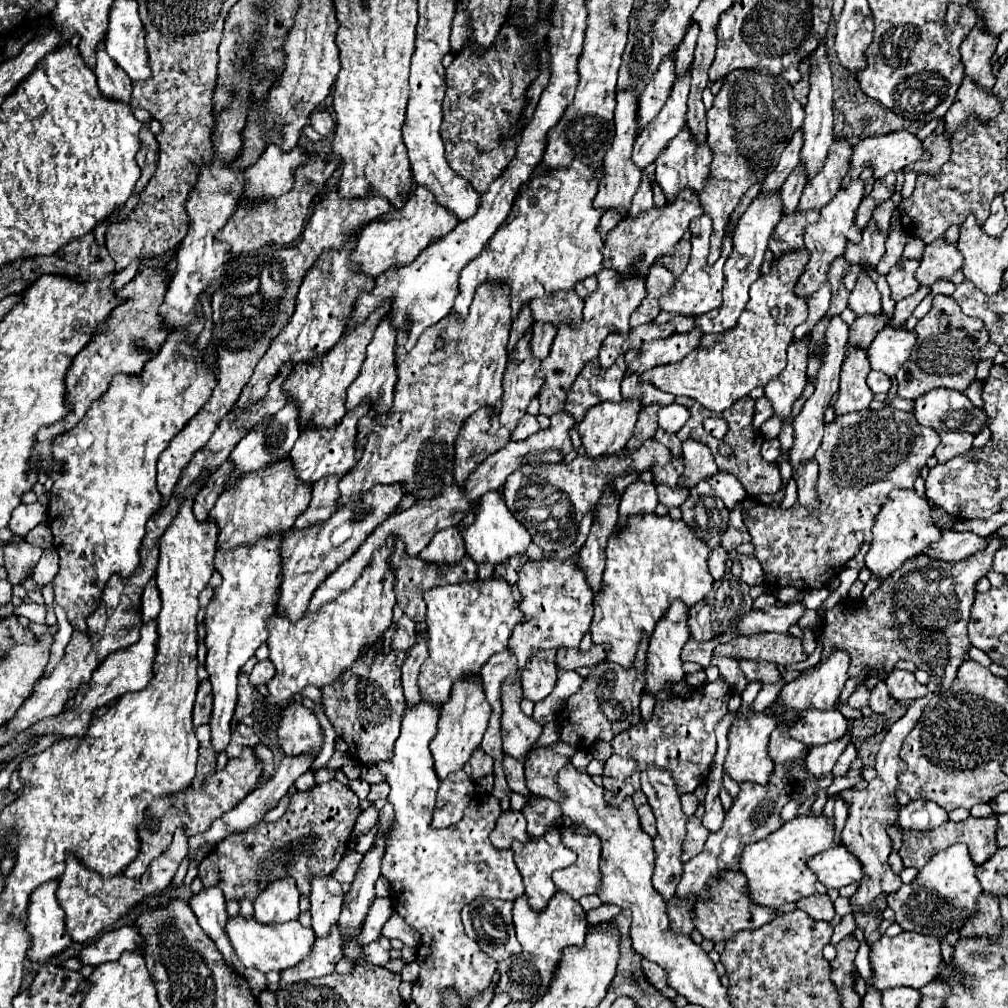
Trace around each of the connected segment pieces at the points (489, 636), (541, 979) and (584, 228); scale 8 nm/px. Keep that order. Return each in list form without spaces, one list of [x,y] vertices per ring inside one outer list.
[[[502,578],[438,586],[428,590],[424,600],[430,656],[420,668],[418,686],[422,700],[440,708],[450,700],[452,686],[458,680],[478,678],[484,662],[506,648],[514,626],[522,622],[522,612],[510,594],[510,584]]]
[[[556,892],[554,900],[550,900],[544,912],[534,912],[528,906],[526,896],[514,900],[514,926],[516,926],[518,942],[522,944],[522,952],[498,964],[498,982],[494,986],[494,996],[506,992],[510,994],[512,1002],[524,1002],[528,998],[542,998],[550,988],[554,972],[562,960],[564,948],[584,946],[586,924],[588,924],[586,912],[576,900],[566,896],[566,892]]]
[[[572,164],[564,170],[550,170],[550,176],[532,176],[528,188],[514,200],[514,206],[498,228],[498,232],[490,238],[486,248],[476,256],[462,272],[460,272],[460,292],[454,300],[454,314],[464,318],[476,294],[476,288],[482,284],[506,284],[512,296],[512,318],[520,314],[520,310],[530,304],[534,298],[552,298],[560,290],[574,290],[578,282],[594,276],[602,270],[602,238],[598,236],[598,222],[602,218],[602,210],[592,206],[592,200],[598,192],[598,184],[592,178],[594,168],[586,168],[584,164]]]

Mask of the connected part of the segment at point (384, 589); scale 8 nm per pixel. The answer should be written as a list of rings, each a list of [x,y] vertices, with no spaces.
[[[394,544],[380,548],[374,554],[370,568],[362,572],[354,586],[342,592],[342,596],[338,596],[330,604],[326,604],[318,614],[306,614],[296,624],[288,622],[282,614],[274,614],[268,620],[266,628],[270,634],[266,644],[270,648],[270,660],[276,666],[276,676],[268,684],[266,696],[266,700],[272,700],[268,704],[272,714],[258,716],[258,726],[262,734],[270,732],[270,722],[280,716],[284,706],[302,698],[302,690],[306,686],[330,686],[340,680],[348,668],[352,668],[352,664],[362,656],[364,648],[370,646],[374,650],[382,650],[382,638],[386,628],[392,624],[392,610],[396,606],[396,596],[392,588],[394,578],[386,562],[392,548]]]

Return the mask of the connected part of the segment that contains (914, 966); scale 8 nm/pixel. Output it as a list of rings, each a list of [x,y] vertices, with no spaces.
[[[902,932],[894,938],[882,936],[878,944],[874,944],[870,952],[870,964],[874,970],[874,988],[886,990],[886,988],[896,988],[896,986],[906,986],[906,984],[918,984],[910,988],[924,988],[926,984],[938,980],[942,974],[942,954],[940,954],[940,940],[934,936],[924,936],[916,932]]]

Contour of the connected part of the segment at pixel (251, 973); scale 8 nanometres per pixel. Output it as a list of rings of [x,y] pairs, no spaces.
[[[247,968],[244,972],[244,978],[248,982],[252,993],[258,997],[262,990],[266,990],[268,985],[266,983],[265,974],[254,968]]]

